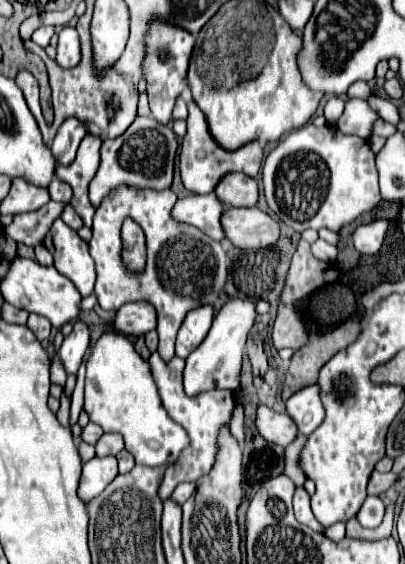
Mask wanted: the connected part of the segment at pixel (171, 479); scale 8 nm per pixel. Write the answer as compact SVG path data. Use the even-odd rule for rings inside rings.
M151 353L149 363L151 363L151 369L153 369L155 383L159 387L159 395L161 395L163 407L167 409L169 417L175 423L179 423L189 435L189 445L181 451L179 461L175 461L173 465L167 467L167 473L165 473L163 481L161 481L161 487L159 487L159 497L161 499L169 499L171 491L179 483L183 483L183 481L197 481L199 477L207 475L207 471L211 471L211 467L215 465L215 455L219 453L219 449L217 449L219 447L219 443L217 443L219 431L221 431L221 427L229 427L231 425L231 417L233 417L233 409L235 409L237 397L235 397L233 391L223 391L223 389L205 391L205 393L199 393L195 397L189 397L183 391L183 367L185 367L183 359L173 357L169 363L163 363L163 359L157 353Z

